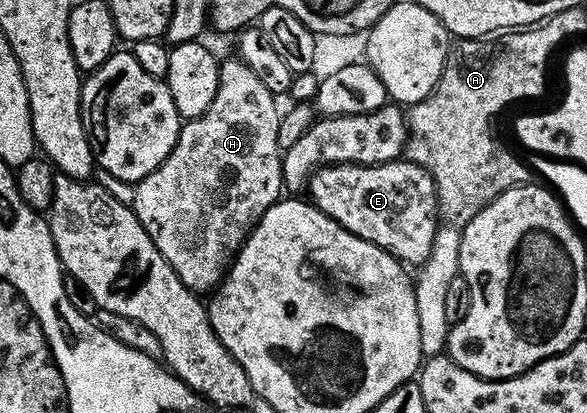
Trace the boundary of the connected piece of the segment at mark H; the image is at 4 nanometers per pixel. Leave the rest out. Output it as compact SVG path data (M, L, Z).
M229 55L228 58L223 58L220 61L220 82L218 91L214 95L214 103L210 103L210 107L206 107L206 111L200 117L185 120L181 124L174 151L170 151L170 155L166 155L164 162L153 173L146 175L146 179L135 182L136 190L131 206L136 213L138 223L142 223L142 227L146 227L146 235L150 235L150 239L154 239L154 247L158 247L158 251L162 251L162 259L166 259L166 263L170 263L170 267L174 267L178 279L182 279L182 283L186 283L186 287L197 295L204 295L204 292L207 294L219 286L232 262L236 260L236 255L243 247L244 240L248 238L252 228L260 222L261 215L272 204L281 200L282 194L285 192L282 152L278 145L278 127L282 113L280 109L276 110L276 101L277 98L265 87L262 79L258 79L258 75L254 75L254 71L250 71L250 67L246 67L246 63L242 63L239 57Z

